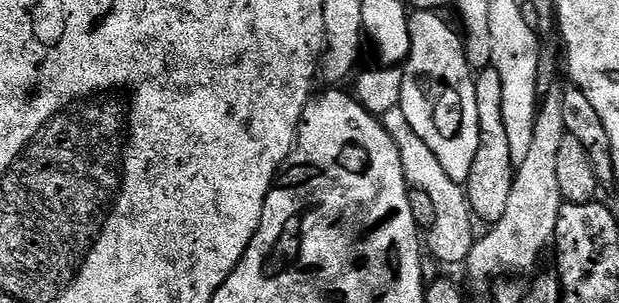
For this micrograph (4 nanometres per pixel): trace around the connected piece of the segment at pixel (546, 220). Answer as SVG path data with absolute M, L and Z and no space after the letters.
M553 89L540 100L537 114L533 116L531 146L523 163L515 167L511 198L507 200L503 217L486 230L489 232L485 239L474 242L469 254L467 270L475 286L491 282L493 275L505 277L508 271L531 270L545 246L554 242L563 202L559 193L559 145L563 145L565 137L563 97L560 90Z

